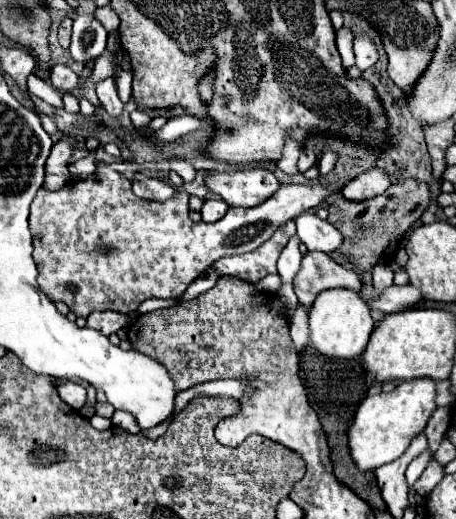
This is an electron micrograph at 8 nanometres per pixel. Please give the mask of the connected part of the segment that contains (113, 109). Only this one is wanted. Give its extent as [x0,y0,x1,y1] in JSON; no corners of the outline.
[97,78,123,116]

